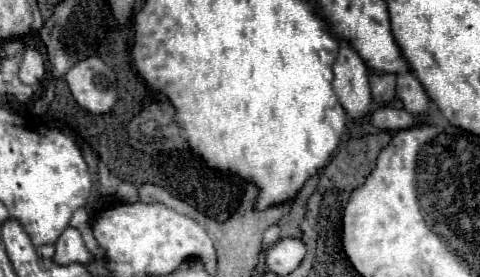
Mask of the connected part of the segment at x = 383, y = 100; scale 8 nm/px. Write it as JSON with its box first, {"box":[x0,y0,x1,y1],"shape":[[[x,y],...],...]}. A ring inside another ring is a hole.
{"box":[368,69,396,105],"shape":[[[368,69],[372,97],[378,105],[388,105],[396,95],[396,75],[394,73],[376,73]]]}

